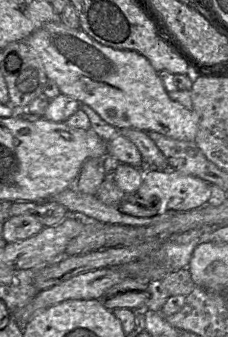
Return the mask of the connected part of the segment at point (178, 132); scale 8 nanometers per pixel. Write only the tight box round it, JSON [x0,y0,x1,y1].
[24,16,198,141]

